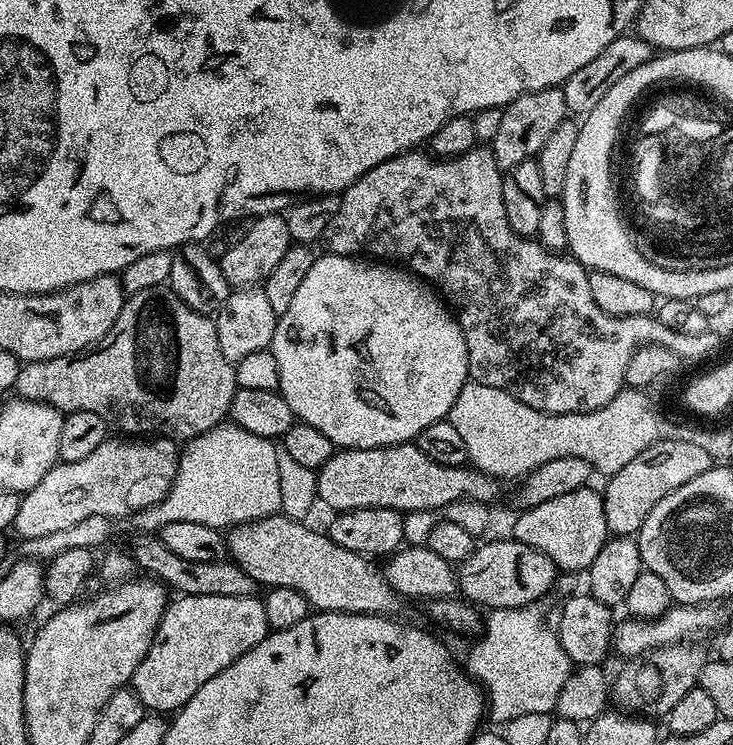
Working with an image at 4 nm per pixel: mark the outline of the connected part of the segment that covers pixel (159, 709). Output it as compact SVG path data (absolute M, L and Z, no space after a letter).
M215 594L177 595L175 599L165 608L150 650L146 650L146 658L142 658L130 681L132 692L152 714L179 712L214 674L222 674L246 650L254 650L270 631L259 595L238 598L217 598Z

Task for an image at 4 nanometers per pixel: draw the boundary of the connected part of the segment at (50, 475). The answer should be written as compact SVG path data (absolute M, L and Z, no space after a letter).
M109 438L79 462L58 462L29 492L23 493L18 506L18 518L14 518L12 528L17 532L20 540L39 538L52 531L67 530L83 519L95 515L101 518L115 518L114 516L131 517L134 512L141 512L144 508L154 506L168 497L172 483L178 470L181 449L177 441L163 438Z

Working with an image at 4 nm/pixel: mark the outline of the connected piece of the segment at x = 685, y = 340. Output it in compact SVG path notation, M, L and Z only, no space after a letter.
M477 146L461 156L449 156L447 158L437 158L424 150L403 152L386 162L378 162L378 166L366 170L366 174L362 174L362 178L358 178L352 185L339 193L340 205L334 214L334 218L330 218L330 222L326 225L322 244L328 247L325 249L333 256L354 256L357 258L365 256L375 258L380 262L395 262L431 285L443 297L449 309L454 313L456 321L460 323L460 329L466 338L469 377L475 383L494 386L498 390L506 390L506 394L526 402L526 406L530 406L539 412L574 414L575 412L593 412L602 406L606 406L610 402L610 398L617 396L621 388L625 387L626 366L630 366L630 358L642 346L666 348L676 358L680 358L680 356L704 356L715 346L717 337L711 331L691 336L668 329L652 314L610 316L604 313L594 302L593 295L590 294L589 269L578 263L577 260L572 259L571 255L551 252L549 248L545 248L540 243L539 239L520 236L512 229L506 218L506 206L502 202L503 181L502 169L495 161L491 147L488 146Z

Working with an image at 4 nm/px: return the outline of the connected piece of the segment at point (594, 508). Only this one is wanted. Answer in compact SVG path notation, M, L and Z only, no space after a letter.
M592 486L550 498L550 502L525 508L519 514L521 516L512 524L511 539L546 554L546 558L550 558L550 562L554 562L561 573L583 573L594 562L594 558L598 558L598 550L602 550L610 538L604 497L597 489L595 492Z

